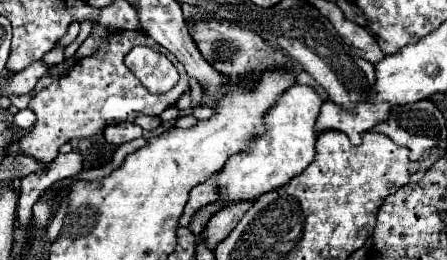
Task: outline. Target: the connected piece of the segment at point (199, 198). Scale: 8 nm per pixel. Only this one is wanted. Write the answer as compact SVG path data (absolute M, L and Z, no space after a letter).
M218 173L209 177L205 183L199 183L199 185L195 185L193 189L191 189L191 193L189 193L189 201L187 201L187 205L185 205L185 211L183 211L183 215L181 215L181 219L179 219L179 223L183 225L183 227L187 227L189 225L189 221L191 221L191 217L193 217L193 213L199 209L199 207L203 207L203 205L207 205L207 203L213 203L213 201L217 201L217 178Z

